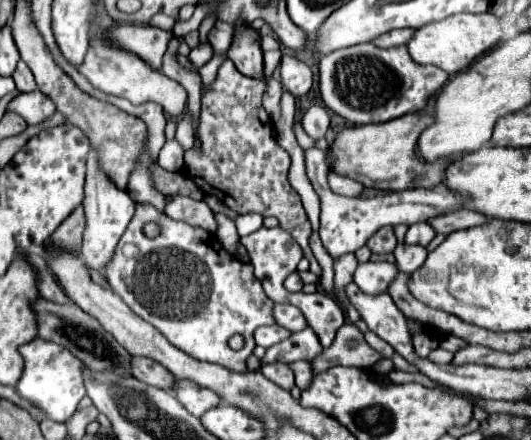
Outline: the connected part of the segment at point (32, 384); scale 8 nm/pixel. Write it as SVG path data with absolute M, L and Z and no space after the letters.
M41 337L33 339L31 343L21 345L19 353L25 359L25 369L17 383L17 391L25 399L29 399L37 407L41 407L49 415L49 419L65 423L75 413L79 401L85 397L85 387L83 387L85 363L81 359L77 359L65 347L59 347L57 343L41 339Z

